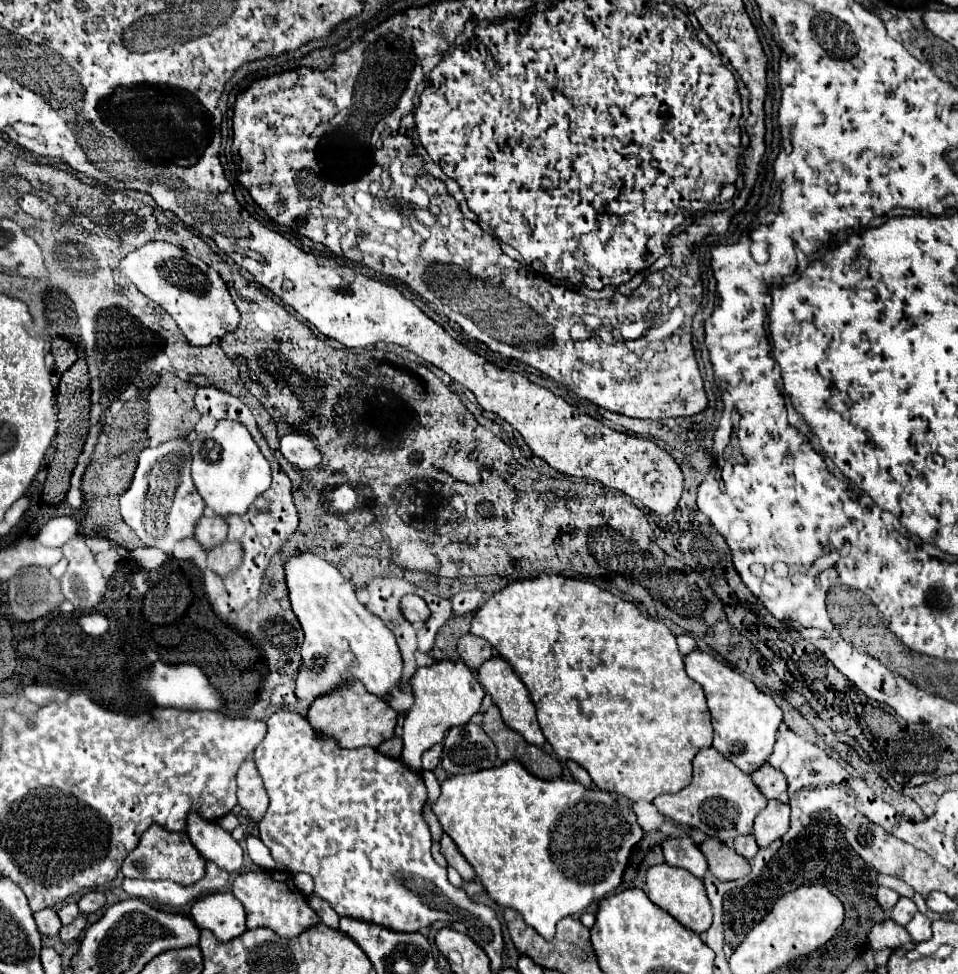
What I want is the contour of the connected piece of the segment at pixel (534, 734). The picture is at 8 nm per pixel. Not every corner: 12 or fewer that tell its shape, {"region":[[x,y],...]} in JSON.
{"region":[[500,657],[478,681],[504,723],[544,747],[530,693]]}

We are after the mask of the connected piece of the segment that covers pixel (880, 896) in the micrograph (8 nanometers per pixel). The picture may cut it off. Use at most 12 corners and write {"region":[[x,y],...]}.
{"region":[[880,887],[876,901],[884,911],[890,911],[896,905],[896,891]]}

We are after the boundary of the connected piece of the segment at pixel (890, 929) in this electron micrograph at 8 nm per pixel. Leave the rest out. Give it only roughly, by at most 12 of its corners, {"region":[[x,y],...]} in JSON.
{"region":[[890,919],[868,935],[872,951],[912,943],[908,931]]}

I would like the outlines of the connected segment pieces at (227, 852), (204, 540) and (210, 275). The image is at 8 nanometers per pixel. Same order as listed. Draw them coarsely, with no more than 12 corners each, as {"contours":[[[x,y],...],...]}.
{"contours":[[[188,815],[188,837],[206,861],[238,873],[242,849],[218,823]],[[200,517],[194,539],[212,549],[226,541],[222,517]],[[148,241],[118,267],[192,345],[238,327],[220,275]]]}

